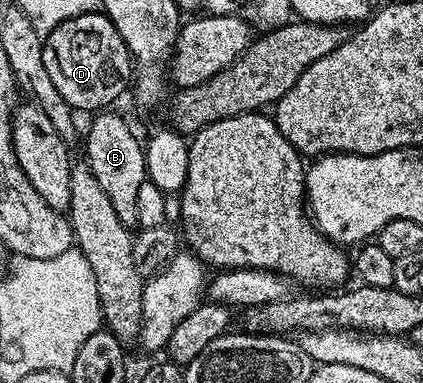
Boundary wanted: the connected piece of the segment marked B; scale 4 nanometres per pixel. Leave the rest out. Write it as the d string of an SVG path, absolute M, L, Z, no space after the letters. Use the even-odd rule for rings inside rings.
M103 109L93 116L90 128L86 131L86 159L92 177L104 189L108 201L112 201L112 209L116 209L116 217L125 227L133 228L138 222L136 205L140 185L148 182L146 178L146 153L143 140L134 136L132 128L126 124L122 115L117 115L114 109Z

